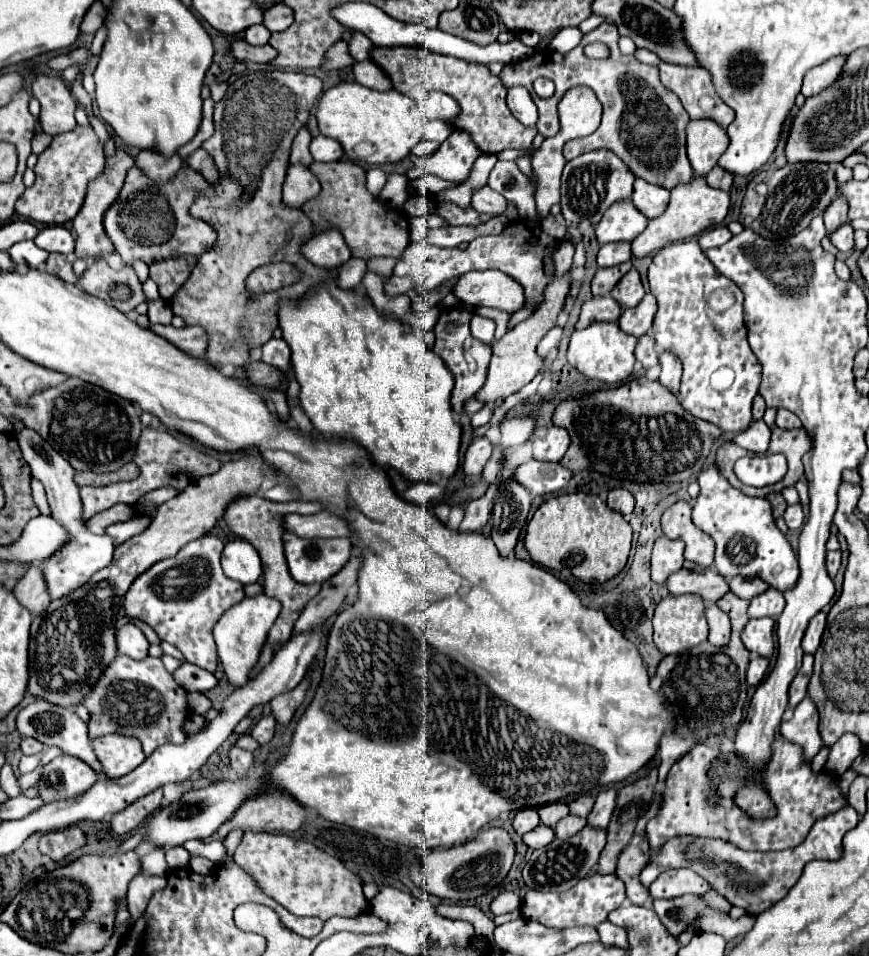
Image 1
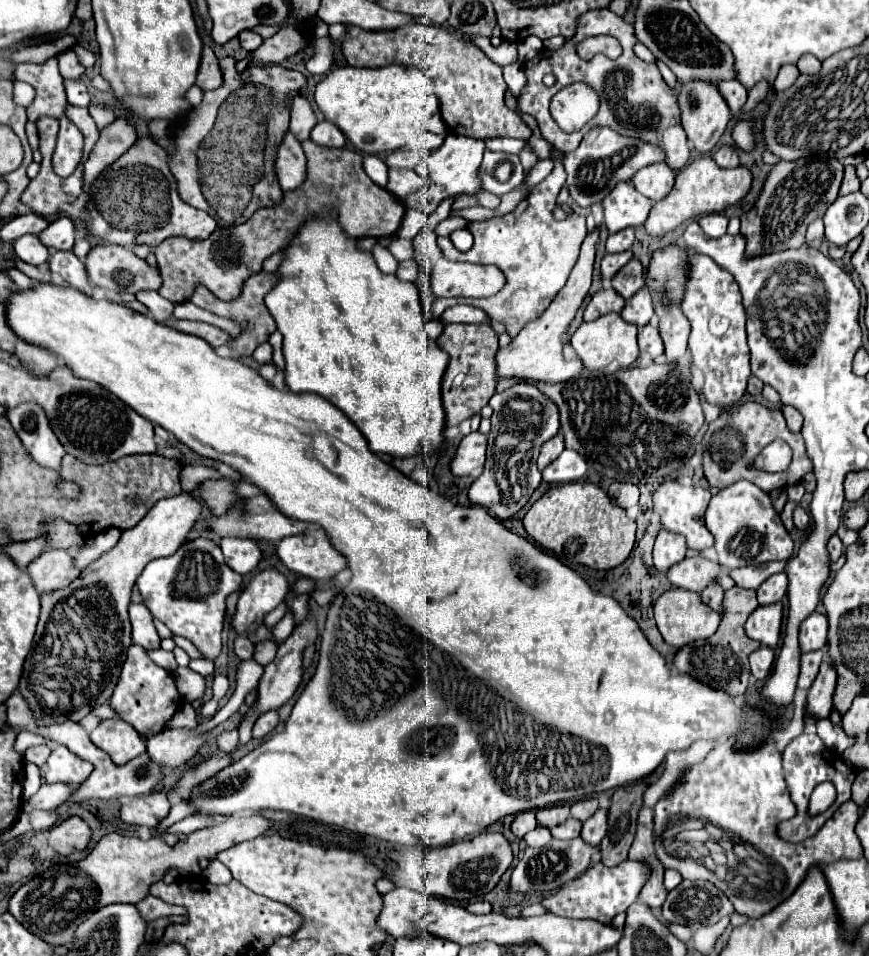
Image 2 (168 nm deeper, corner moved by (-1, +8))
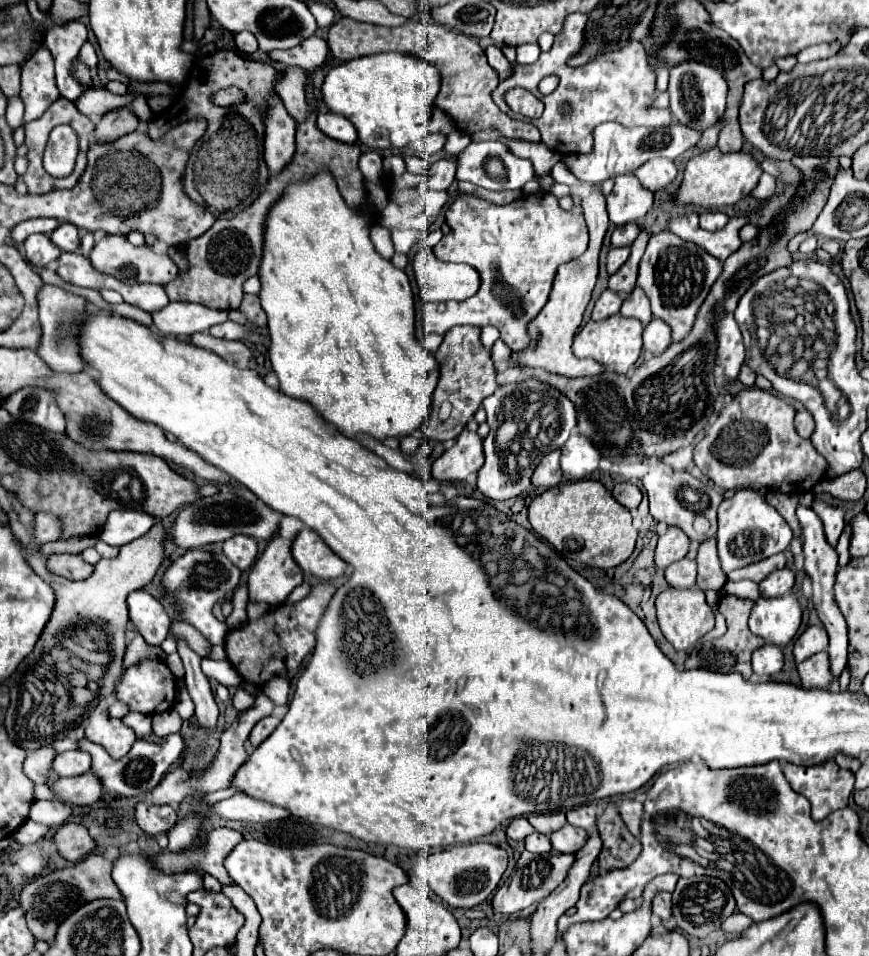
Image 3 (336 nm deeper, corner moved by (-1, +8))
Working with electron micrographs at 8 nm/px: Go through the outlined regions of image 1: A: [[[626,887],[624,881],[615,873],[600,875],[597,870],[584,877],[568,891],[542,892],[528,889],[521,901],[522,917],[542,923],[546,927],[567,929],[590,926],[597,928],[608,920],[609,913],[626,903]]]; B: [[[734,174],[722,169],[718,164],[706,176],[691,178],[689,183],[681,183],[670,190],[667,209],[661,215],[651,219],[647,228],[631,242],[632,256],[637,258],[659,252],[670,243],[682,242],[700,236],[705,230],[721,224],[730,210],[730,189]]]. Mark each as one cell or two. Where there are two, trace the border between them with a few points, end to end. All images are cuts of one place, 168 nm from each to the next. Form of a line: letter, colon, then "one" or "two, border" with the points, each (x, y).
A: one
B: two, border (706, 176), (705, 180), (708, 184), (729, 192)

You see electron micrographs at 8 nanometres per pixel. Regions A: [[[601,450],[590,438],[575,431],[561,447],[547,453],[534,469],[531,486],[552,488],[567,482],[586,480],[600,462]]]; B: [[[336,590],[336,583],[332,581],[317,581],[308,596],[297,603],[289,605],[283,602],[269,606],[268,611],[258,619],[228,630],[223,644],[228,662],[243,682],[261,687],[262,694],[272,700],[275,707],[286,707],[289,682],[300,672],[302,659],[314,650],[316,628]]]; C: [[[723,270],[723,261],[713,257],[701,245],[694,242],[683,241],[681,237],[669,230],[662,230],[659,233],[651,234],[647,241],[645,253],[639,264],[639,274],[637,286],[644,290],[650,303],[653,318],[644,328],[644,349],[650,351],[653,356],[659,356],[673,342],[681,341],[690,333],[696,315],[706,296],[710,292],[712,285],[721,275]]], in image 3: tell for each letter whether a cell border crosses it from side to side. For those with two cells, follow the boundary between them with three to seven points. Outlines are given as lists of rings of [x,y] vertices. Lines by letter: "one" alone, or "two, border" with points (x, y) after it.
A: two, border (561, 450), (559, 464), (562, 476), (566, 480)
B: two, border (289, 681), (275, 677), (262, 688)
C: two, border (653, 316), (658, 316), (668, 325), (673, 341)

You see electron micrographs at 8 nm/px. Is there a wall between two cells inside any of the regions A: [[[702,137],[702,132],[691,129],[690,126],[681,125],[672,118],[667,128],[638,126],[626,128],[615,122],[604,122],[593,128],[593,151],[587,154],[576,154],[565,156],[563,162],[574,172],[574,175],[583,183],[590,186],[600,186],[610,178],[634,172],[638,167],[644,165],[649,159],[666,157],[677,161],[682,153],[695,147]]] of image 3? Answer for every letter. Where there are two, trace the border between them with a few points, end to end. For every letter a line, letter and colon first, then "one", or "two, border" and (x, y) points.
A: one

